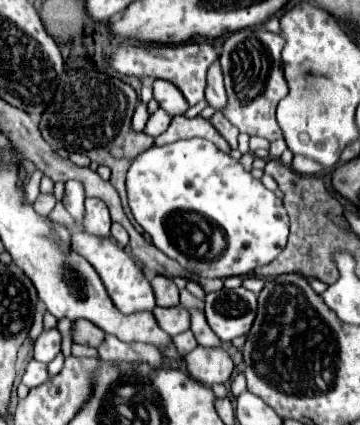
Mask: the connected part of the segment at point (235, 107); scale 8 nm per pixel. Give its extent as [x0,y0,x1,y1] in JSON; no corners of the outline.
[220,26,288,140]

